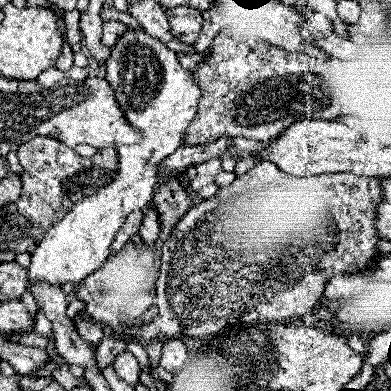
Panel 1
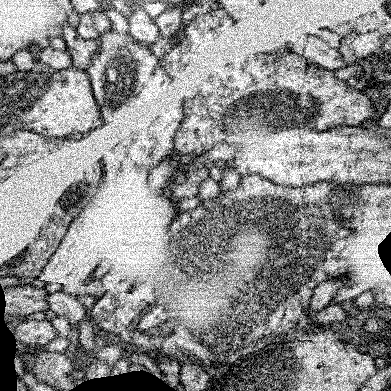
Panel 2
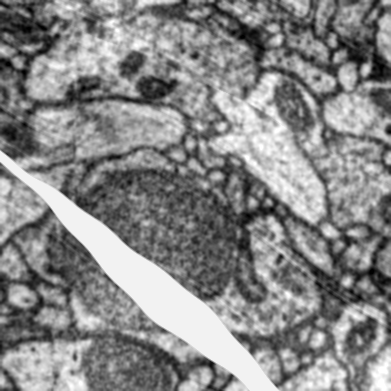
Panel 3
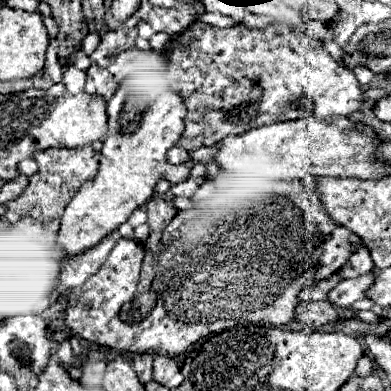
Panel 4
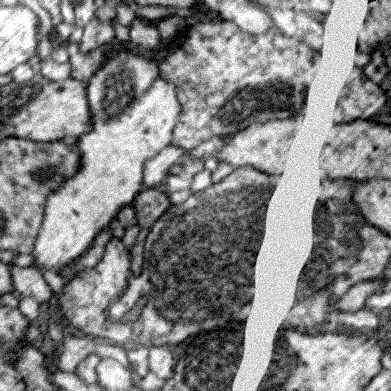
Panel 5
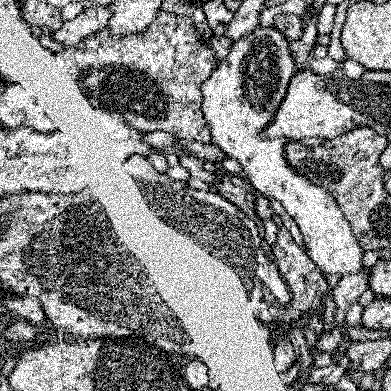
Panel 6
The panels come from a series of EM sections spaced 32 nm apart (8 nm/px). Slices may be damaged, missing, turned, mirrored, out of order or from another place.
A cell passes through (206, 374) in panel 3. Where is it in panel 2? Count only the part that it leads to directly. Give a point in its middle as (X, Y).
(195, 378)

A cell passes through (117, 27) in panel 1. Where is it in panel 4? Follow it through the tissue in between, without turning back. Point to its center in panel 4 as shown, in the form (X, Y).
(114, 42)

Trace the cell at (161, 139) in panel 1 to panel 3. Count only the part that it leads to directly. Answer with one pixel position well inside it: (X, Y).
(283, 113)

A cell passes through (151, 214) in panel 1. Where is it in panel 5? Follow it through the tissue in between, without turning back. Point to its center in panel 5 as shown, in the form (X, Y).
(126, 217)

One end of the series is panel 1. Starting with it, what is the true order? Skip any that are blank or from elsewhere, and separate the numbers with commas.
1, 6, 2, 5, 4, 3

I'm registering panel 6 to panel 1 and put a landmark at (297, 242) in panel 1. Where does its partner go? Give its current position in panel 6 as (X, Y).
(67, 263)

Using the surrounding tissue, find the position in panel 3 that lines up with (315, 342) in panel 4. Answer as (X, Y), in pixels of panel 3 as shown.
(46, 348)

